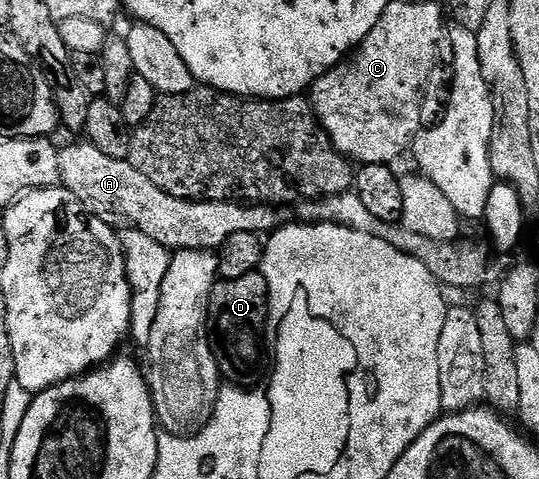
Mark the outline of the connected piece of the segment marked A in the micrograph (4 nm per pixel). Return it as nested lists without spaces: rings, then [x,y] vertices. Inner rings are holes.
[[[89,142],[81,143],[70,144],[59,151],[61,183],[69,192],[76,194],[76,198],[80,198],[80,202],[90,213],[99,216],[106,224],[117,226],[119,229],[135,228],[148,234],[148,238],[160,242],[160,246],[171,250],[183,248],[217,250],[222,247],[223,242],[232,238],[232,234],[241,232],[269,234],[279,227],[277,207],[229,200],[181,200],[148,182],[148,178],[144,178],[140,170],[132,167],[129,160],[108,158],[108,154],[100,154],[100,150],[96,150],[96,146],[92,146]]]

